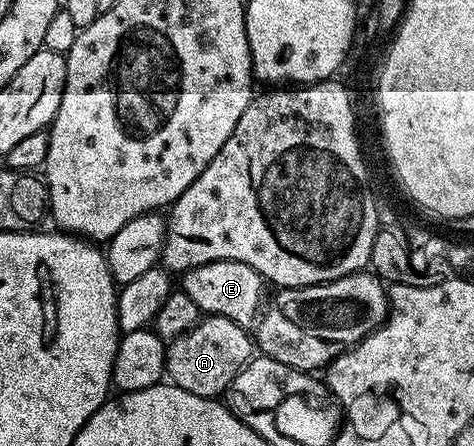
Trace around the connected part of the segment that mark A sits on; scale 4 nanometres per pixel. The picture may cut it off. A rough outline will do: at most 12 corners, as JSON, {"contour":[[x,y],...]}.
{"contour":[[203,316],[166,347],[165,376],[221,398],[252,356],[232,319]]}

